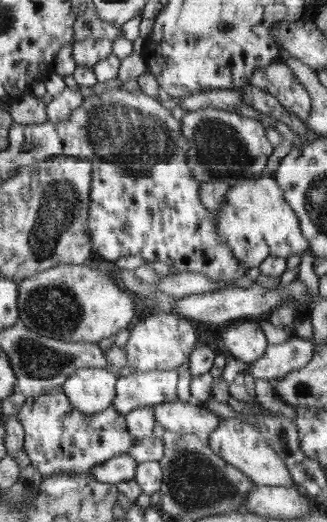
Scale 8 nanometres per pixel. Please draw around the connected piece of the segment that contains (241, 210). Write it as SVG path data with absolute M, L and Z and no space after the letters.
M268 174L233 184L222 208L216 213L222 242L232 247L233 253L247 269L259 268L267 258L289 259L293 255L301 257L305 252L311 253L298 213L289 205L278 181Z

